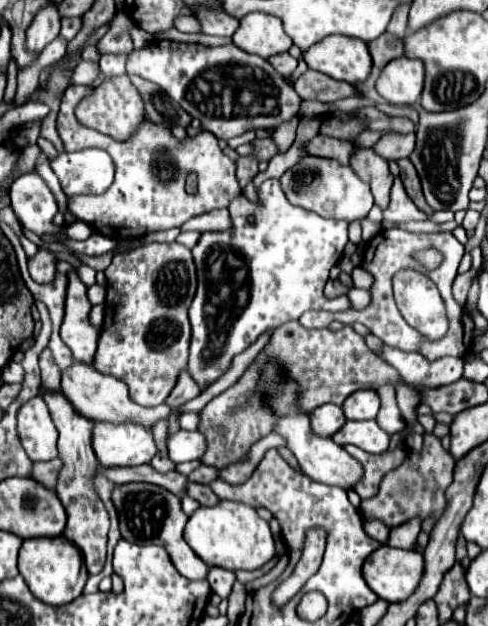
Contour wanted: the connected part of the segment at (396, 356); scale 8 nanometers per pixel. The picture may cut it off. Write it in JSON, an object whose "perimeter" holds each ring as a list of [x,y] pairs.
{"perimeter":[[[381,345],[381,359],[393,365],[409,385],[441,387],[463,375],[463,359],[437,359],[429,363],[421,353],[409,353],[389,345]]]}

